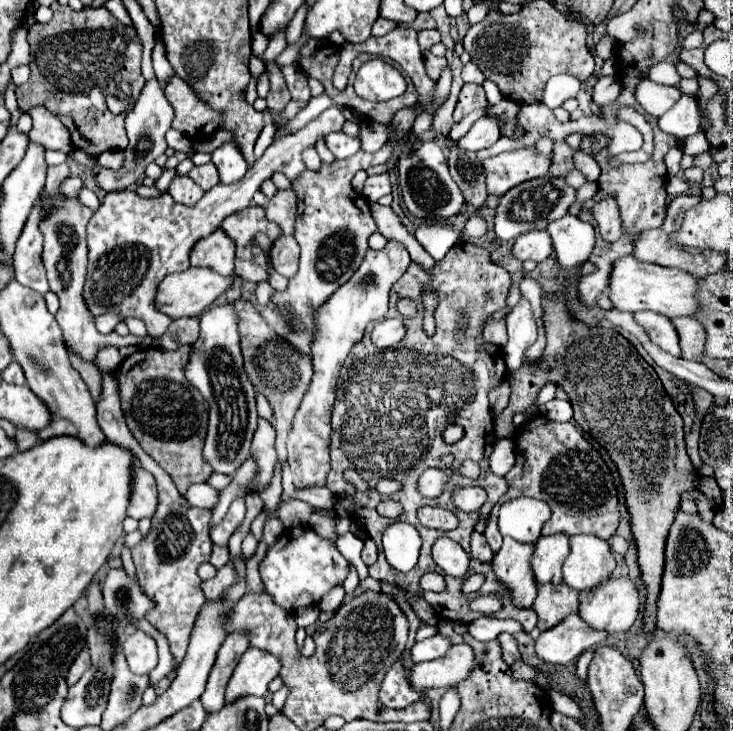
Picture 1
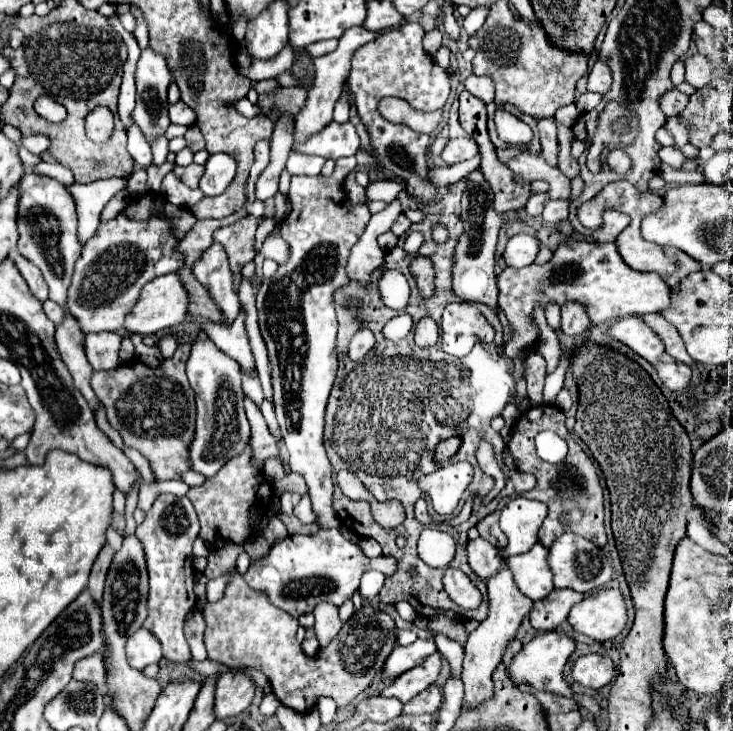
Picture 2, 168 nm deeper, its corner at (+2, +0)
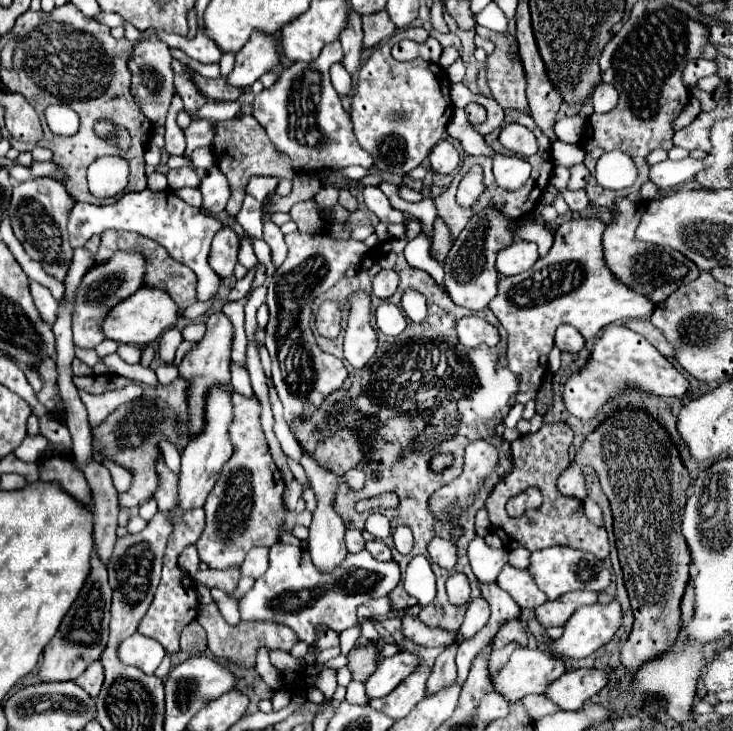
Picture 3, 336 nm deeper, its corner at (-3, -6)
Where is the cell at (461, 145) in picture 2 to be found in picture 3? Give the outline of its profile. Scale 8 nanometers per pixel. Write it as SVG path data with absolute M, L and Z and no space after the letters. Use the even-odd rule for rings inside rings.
M441 141L433 147L433 151L429 155L429 163L435 173L449 175L449 173L457 171L457 167L459 167L459 151L451 141Z

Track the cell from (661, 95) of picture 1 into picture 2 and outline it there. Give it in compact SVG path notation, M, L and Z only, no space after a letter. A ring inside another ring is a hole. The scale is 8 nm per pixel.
M670 89L670 91L666 91L666 93L662 95L660 105L662 105L662 113L666 113L666 117L678 115L678 113L682 113L684 107L688 105L688 95L680 93L678 89Z

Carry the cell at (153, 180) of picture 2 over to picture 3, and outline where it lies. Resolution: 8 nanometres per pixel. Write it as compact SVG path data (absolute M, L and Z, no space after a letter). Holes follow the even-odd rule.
M153 171L151 175L147 175L147 187L149 189L153 189L153 191L161 191L161 189L167 189L167 179L165 179L165 175L163 173L159 173L159 171Z

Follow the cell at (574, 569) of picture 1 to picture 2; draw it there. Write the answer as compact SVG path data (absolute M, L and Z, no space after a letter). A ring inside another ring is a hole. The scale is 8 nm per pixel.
M564 533L554 541L554 545L550 547L548 565L554 575L554 587L558 587L558 589L568 587L578 593L590 593L594 589L602 589L612 577L610 561L602 553L602 549L596 547L592 541L588 541L580 535L574 535L574 533Z

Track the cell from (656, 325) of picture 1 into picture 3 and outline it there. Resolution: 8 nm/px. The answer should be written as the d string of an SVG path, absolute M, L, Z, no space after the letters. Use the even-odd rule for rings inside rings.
M607 325L591 351L587 365L567 379L563 387L563 403L571 415L589 421L597 417L597 411L603 405L615 399L619 389L629 387L635 387L647 395L681 397L689 389L689 381L671 365L667 357L651 347L647 339L625 325Z

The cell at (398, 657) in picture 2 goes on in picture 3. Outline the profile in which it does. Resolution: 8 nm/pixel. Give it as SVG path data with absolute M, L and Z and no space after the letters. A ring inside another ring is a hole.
M401 651L393 657L381 659L377 663L377 669L373 675L369 675L369 679L365 681L365 693L369 699L377 699L377 697L385 697L389 695L389 691L393 691L407 675L411 675L419 665L417 655Z

